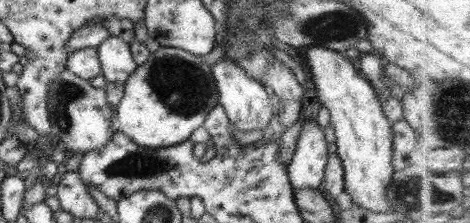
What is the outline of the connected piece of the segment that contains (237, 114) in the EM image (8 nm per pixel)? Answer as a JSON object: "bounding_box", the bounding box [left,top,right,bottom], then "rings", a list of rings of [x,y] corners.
{"bounding_box":[210,58,274,132],"rings":[[[226,58],[219,59],[210,69],[214,85],[216,86],[216,94],[218,95],[218,103],[223,108],[229,124],[234,126],[235,130],[241,132],[249,132],[254,130],[263,131],[274,118],[271,108],[270,96],[265,93],[261,83],[249,78],[242,68],[239,68],[234,62]]]}

